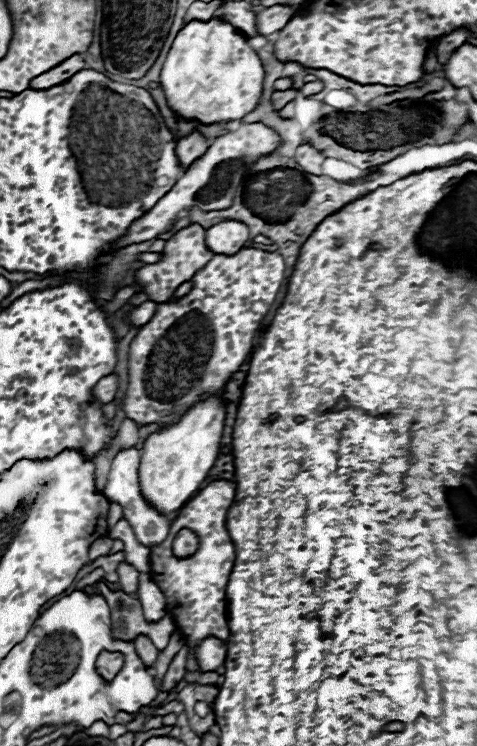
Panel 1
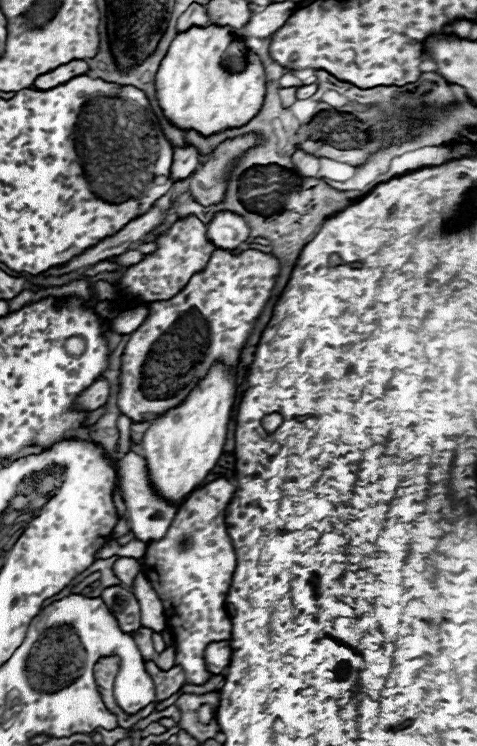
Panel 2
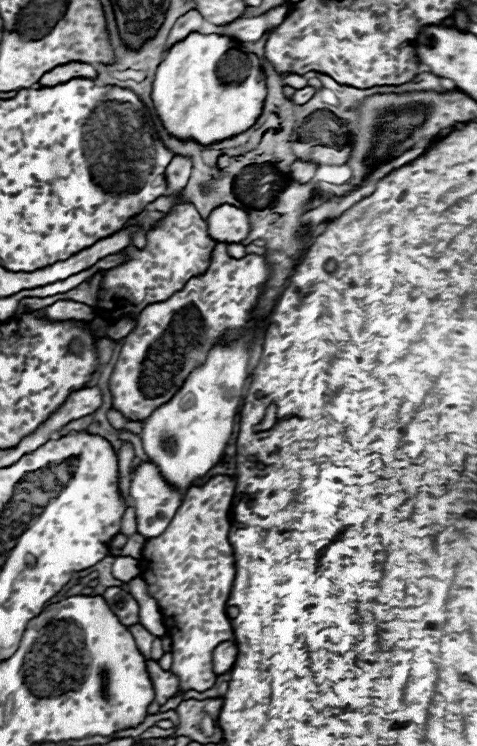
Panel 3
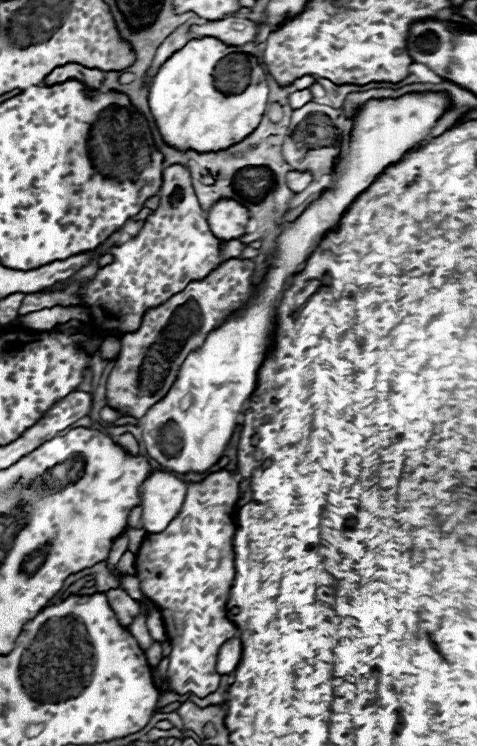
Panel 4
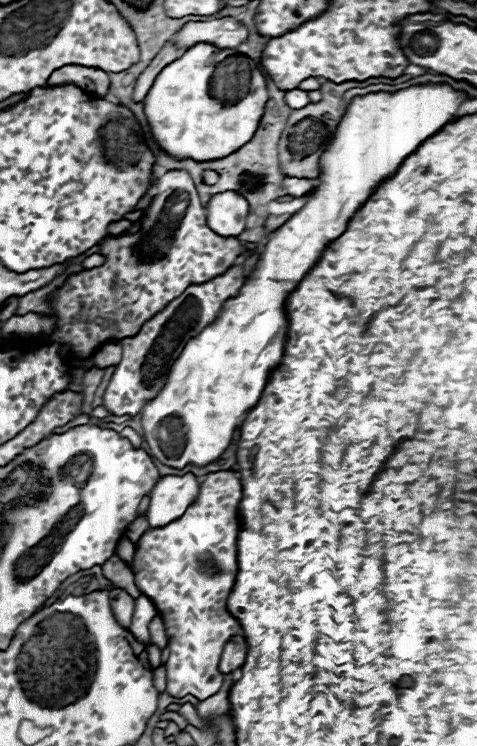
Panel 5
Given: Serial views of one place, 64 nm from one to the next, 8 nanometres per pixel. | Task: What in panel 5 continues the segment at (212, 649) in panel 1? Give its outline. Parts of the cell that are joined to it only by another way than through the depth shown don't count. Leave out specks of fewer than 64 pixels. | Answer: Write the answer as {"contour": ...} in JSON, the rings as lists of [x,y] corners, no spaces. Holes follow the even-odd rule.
{"contour":[[[234,636],[234,640],[230,640],[230,644],[226,644],[224,652],[222,652],[222,660],[218,670],[222,674],[228,674],[232,670],[242,668],[244,660],[246,660],[246,652],[248,652],[248,644],[244,636]]]}

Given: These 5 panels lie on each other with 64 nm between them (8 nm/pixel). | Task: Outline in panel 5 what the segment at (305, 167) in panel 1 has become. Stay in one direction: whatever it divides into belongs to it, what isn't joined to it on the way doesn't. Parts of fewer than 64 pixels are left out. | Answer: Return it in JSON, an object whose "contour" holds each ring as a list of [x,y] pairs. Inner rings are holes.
{"contour":[[[286,178],[286,190],[288,190],[288,196],[290,198],[302,198],[304,194],[308,194],[312,190],[314,182],[304,178],[304,180],[298,180],[298,178]]]}

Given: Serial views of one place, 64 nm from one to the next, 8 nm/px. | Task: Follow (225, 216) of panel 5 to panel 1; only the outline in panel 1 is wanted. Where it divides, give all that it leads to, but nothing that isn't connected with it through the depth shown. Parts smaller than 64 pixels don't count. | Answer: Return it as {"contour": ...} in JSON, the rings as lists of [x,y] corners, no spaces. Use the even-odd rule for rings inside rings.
{"contour":[[[222,220],[206,230],[206,244],[214,254],[236,254],[246,240],[248,228],[238,220]]]}

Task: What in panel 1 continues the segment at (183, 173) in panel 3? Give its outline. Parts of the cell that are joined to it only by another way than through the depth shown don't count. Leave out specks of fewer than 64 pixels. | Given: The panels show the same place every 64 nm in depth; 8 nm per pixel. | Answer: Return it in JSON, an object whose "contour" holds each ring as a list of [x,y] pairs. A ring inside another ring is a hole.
{"contour":[[[192,132],[190,136],[186,138],[180,138],[178,144],[176,144],[176,156],[180,160],[180,168],[182,172],[186,172],[186,168],[196,160],[200,158],[204,152],[208,150],[208,144],[206,140],[200,136],[200,132]]]}

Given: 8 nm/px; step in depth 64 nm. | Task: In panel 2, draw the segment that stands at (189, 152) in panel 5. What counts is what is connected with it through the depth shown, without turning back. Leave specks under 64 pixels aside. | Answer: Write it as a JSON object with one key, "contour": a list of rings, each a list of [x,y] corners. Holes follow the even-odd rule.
{"contour":[[[192,26],[178,34],[156,72],[156,98],[168,122],[180,130],[196,130],[202,136],[248,124],[260,112],[264,96],[266,74],[258,56],[246,50],[242,38],[234,36],[226,26]],[[236,54],[244,56],[244,70],[224,70],[222,62]]]}

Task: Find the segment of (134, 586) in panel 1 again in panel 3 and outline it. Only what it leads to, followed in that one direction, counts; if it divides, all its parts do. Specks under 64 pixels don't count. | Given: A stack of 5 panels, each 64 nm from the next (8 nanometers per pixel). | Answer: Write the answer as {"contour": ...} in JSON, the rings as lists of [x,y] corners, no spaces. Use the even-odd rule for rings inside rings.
{"contour":[[[120,556],[112,564],[112,574],[120,582],[130,582],[132,578],[136,578],[140,574],[140,562],[132,556]]]}

